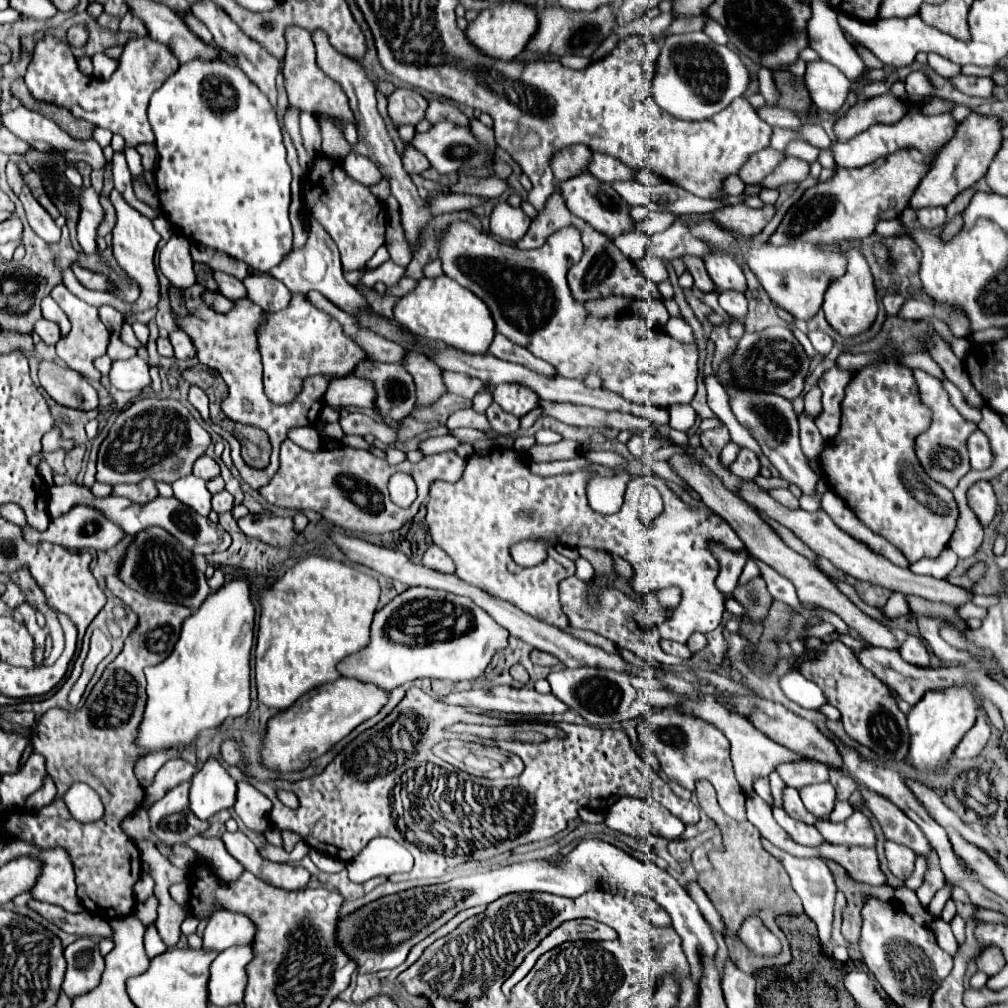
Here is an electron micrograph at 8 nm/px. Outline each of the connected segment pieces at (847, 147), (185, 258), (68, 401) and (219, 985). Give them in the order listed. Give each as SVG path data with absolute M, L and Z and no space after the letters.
M919 111L915 113L907 113L901 121L897 121L895 125L873 125L867 131L855 135L853 139L845 141L845 143L837 143L831 147L831 153L837 161L839 167L851 169L851 167L863 167L867 163L873 163L875 159L887 157L891 153L895 153L897 149L903 147L915 147L923 153L937 153L955 133L957 123L953 121L953 117L949 113L941 113L941 115L921 115Z
M173 235L159 253L159 269L171 285L187 289L195 283L193 259L189 253L189 241L181 235Z
M41 361L39 381L41 387L61 405L91 411L99 403L97 391L73 369L59 367L51 361Z
M251 943L233 945L219 953L211 965L209 1001L215 1005L241 1003L247 987L247 965L253 961Z

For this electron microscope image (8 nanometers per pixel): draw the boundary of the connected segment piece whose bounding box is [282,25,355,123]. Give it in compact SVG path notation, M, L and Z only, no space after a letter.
M292 25L287 27L285 38L287 49L282 74L285 77L285 91L287 91L289 105L297 107L299 111L307 111L311 115L319 113L319 115L329 115L329 117L341 117L345 121L355 123L353 117L351 117L351 109L349 109L349 103L347 103L347 97L345 97L341 85L337 85L337 81L327 77L317 67L316 49L310 33Z

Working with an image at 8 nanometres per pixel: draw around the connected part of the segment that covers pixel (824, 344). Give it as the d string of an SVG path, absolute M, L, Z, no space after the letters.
M811 331L809 339L811 339L811 343L819 355L827 355L833 347L833 339L829 335L825 335L823 331Z

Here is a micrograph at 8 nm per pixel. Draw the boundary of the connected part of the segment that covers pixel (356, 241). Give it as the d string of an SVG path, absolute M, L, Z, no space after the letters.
M327 157L317 159L311 173L305 175L303 195L311 195L307 199L309 211L335 241L341 253L341 265L347 271L365 269L367 261L385 243L385 207L377 203L377 199L365 185L359 185L357 181L347 177L343 167L335 165L335 161Z

